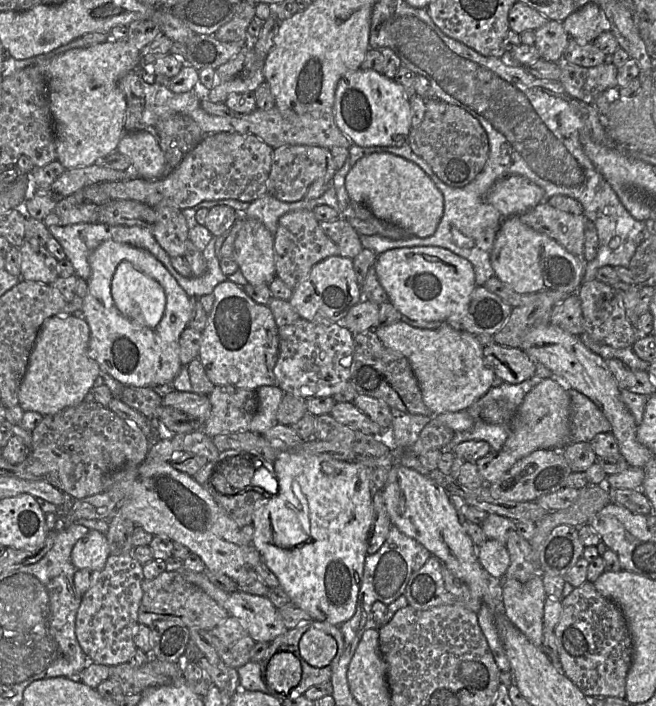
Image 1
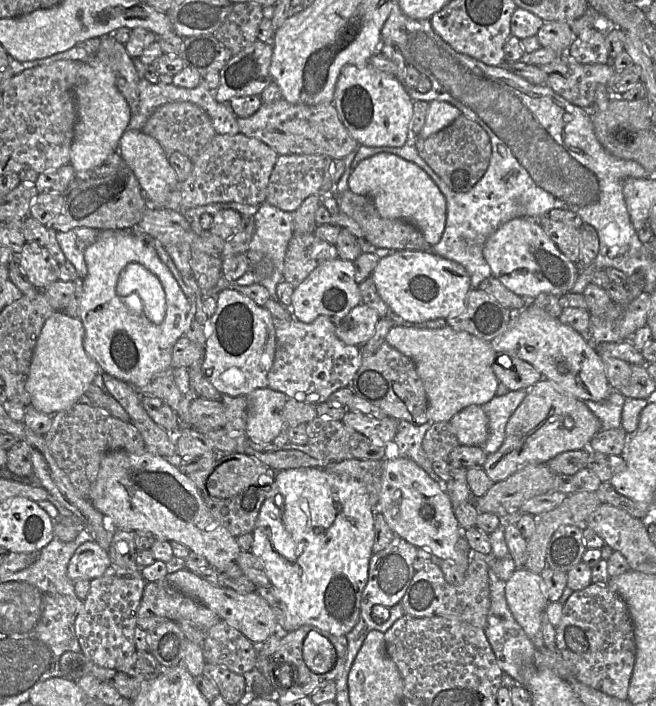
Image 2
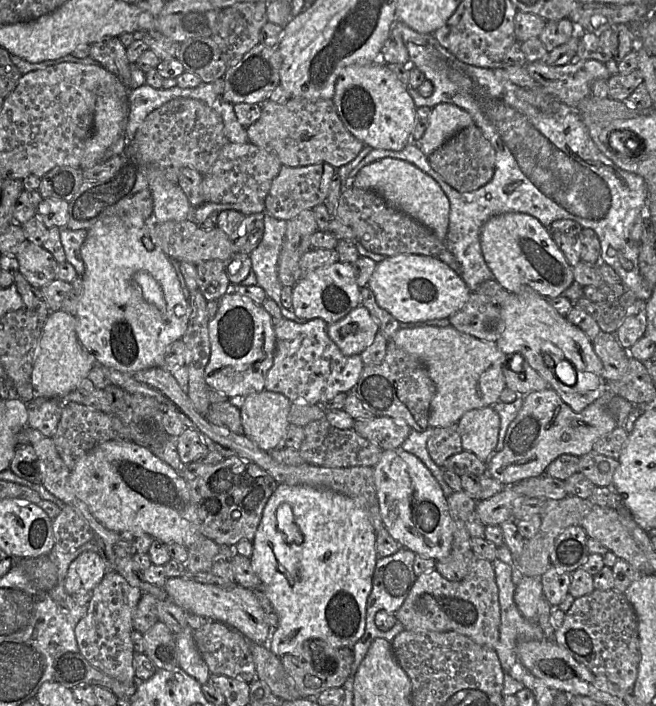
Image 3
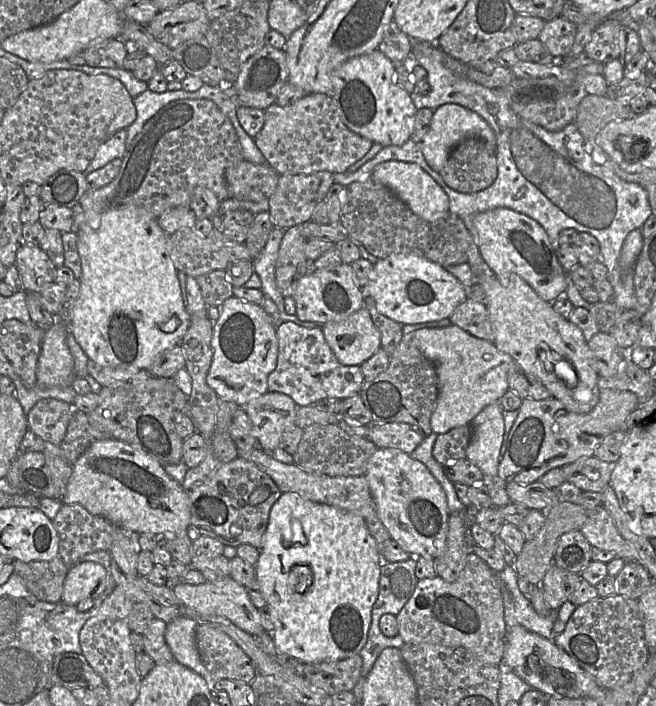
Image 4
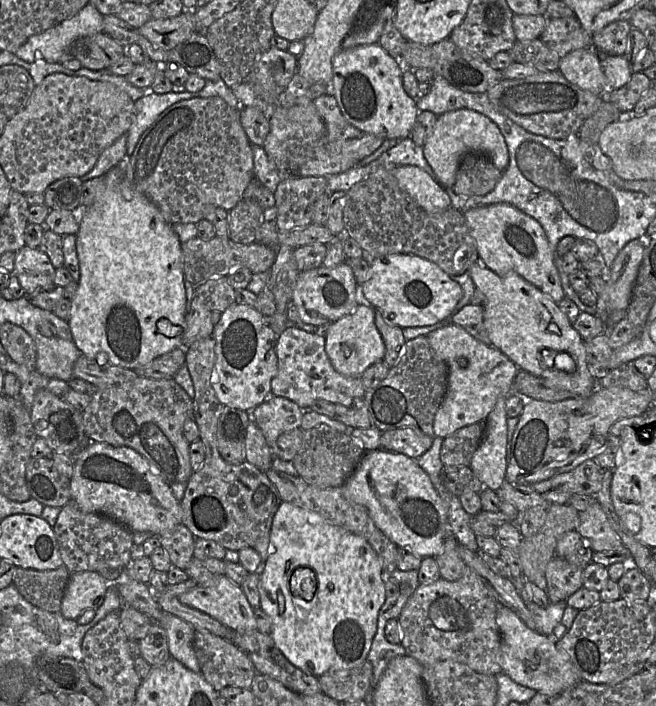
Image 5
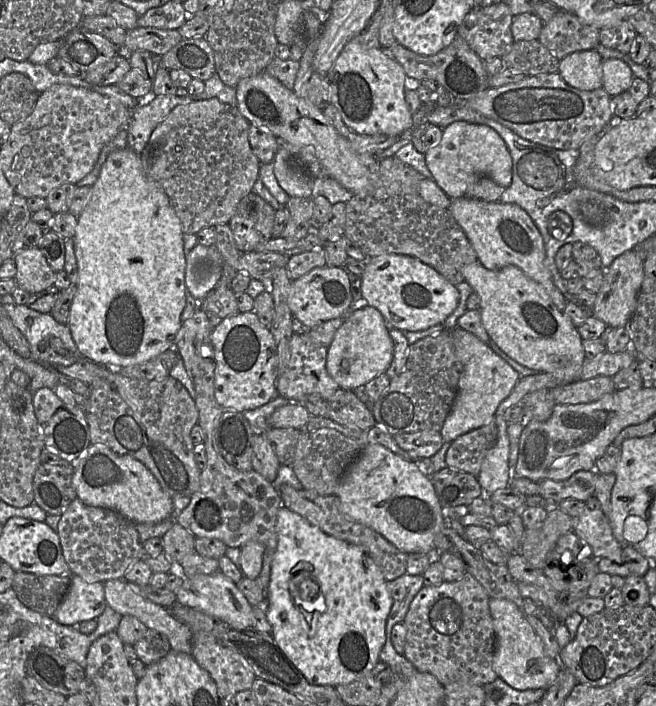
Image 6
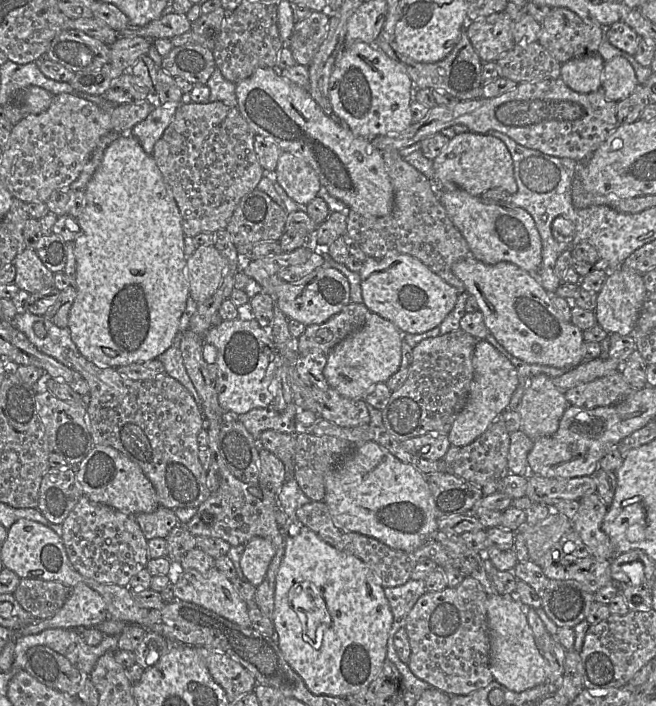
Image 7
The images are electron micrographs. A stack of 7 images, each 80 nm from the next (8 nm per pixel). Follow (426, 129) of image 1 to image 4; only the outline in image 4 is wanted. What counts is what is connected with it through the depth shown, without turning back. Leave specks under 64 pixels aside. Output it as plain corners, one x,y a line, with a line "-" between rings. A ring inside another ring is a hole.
477,137
466,138
451,151
439,174
446,185
457,192
476,193
484,190
497,178
496,151
489,149
486,143

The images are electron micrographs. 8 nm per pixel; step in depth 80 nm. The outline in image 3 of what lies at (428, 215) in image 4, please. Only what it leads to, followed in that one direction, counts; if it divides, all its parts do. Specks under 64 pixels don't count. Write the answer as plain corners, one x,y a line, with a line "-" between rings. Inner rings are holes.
394,158
379,159
361,168
352,186
378,193
389,206
406,213
432,230
438,239
446,238
449,226
449,199
432,177
412,163

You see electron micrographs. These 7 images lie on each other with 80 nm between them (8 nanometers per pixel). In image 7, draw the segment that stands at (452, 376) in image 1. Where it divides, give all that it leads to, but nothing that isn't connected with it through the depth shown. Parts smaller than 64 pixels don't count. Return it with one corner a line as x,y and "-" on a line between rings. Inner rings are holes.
478,340
473,353
474,376
469,397
463,410
454,420
448,439
451,445
463,447
481,436
501,413
507,410
520,376
512,363
487,340

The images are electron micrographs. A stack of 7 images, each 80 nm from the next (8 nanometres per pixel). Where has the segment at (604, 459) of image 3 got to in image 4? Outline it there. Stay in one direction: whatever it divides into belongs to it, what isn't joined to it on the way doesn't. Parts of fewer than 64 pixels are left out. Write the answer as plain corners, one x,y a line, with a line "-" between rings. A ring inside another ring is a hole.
585,456
565,465
565,481
572,483
582,492
603,492
610,483
616,463
606,462
593,456

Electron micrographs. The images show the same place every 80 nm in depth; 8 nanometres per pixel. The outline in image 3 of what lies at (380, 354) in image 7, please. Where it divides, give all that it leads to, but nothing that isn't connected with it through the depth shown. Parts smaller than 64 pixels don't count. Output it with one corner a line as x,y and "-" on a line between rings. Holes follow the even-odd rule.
362,305
327,327
330,339
346,356
360,355
372,344
379,326

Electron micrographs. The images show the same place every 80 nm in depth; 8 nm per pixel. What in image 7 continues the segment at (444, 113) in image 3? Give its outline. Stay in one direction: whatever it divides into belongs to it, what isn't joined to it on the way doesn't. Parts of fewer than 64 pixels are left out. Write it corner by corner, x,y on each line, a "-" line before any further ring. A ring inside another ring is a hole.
460,133
449,140
432,163
434,181
444,189
460,188
476,197
493,188
506,190
510,195
518,190
509,150
503,141
490,134

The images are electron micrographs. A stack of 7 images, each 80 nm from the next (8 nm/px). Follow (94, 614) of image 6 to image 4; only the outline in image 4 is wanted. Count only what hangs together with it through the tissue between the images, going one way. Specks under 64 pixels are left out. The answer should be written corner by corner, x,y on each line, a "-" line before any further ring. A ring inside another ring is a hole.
81,560
67,572
62,601
76,606
80,601
98,598
107,586
107,569
100,563

